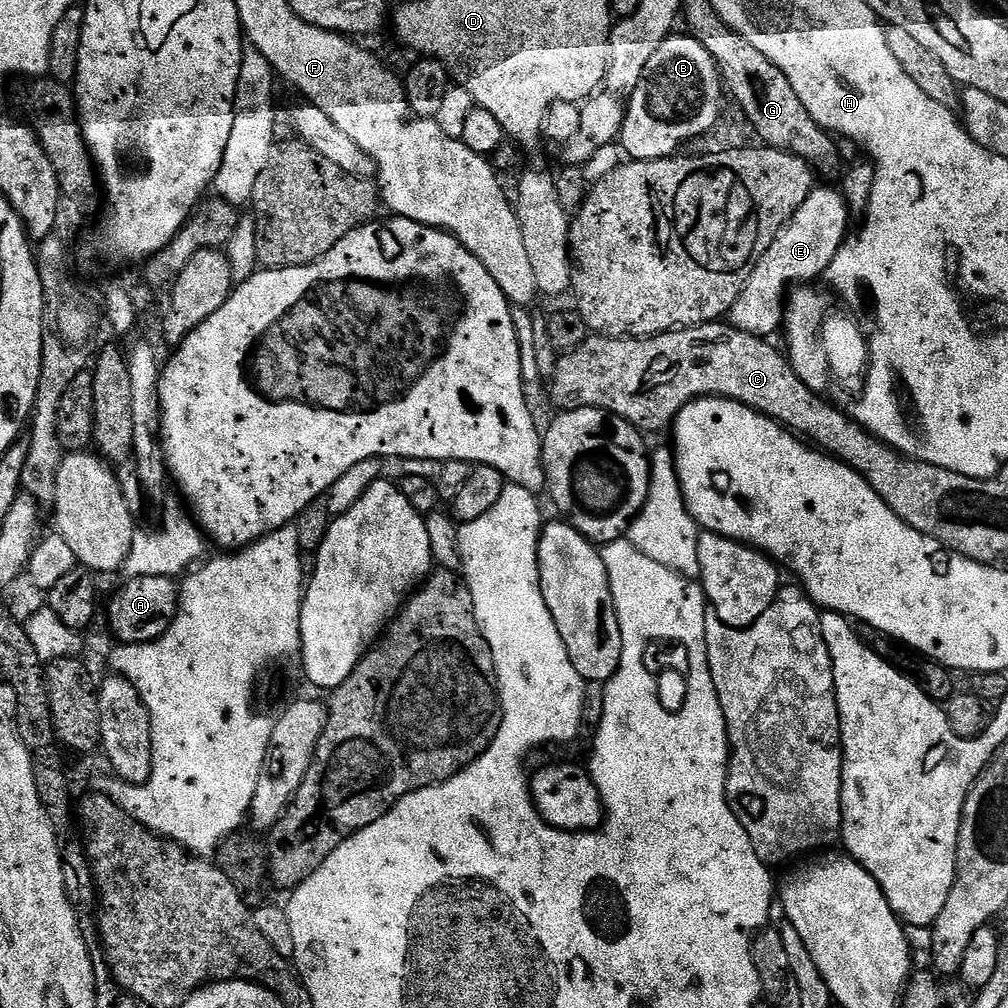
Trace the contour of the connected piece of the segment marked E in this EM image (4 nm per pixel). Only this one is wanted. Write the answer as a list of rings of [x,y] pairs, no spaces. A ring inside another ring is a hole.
[[[813,187],[806,202],[794,210],[792,217],[784,223],[784,229],[774,242],[770,242],[770,250],[758,258],[750,278],[746,278],[746,286],[742,286],[742,294],[738,294],[732,304],[732,327],[746,334],[772,338],[775,332],[777,335],[781,331],[790,289],[805,282],[816,282],[819,276],[821,279],[827,273],[830,262],[834,262],[834,254],[838,254],[850,235],[848,203],[843,192],[832,188]]]

